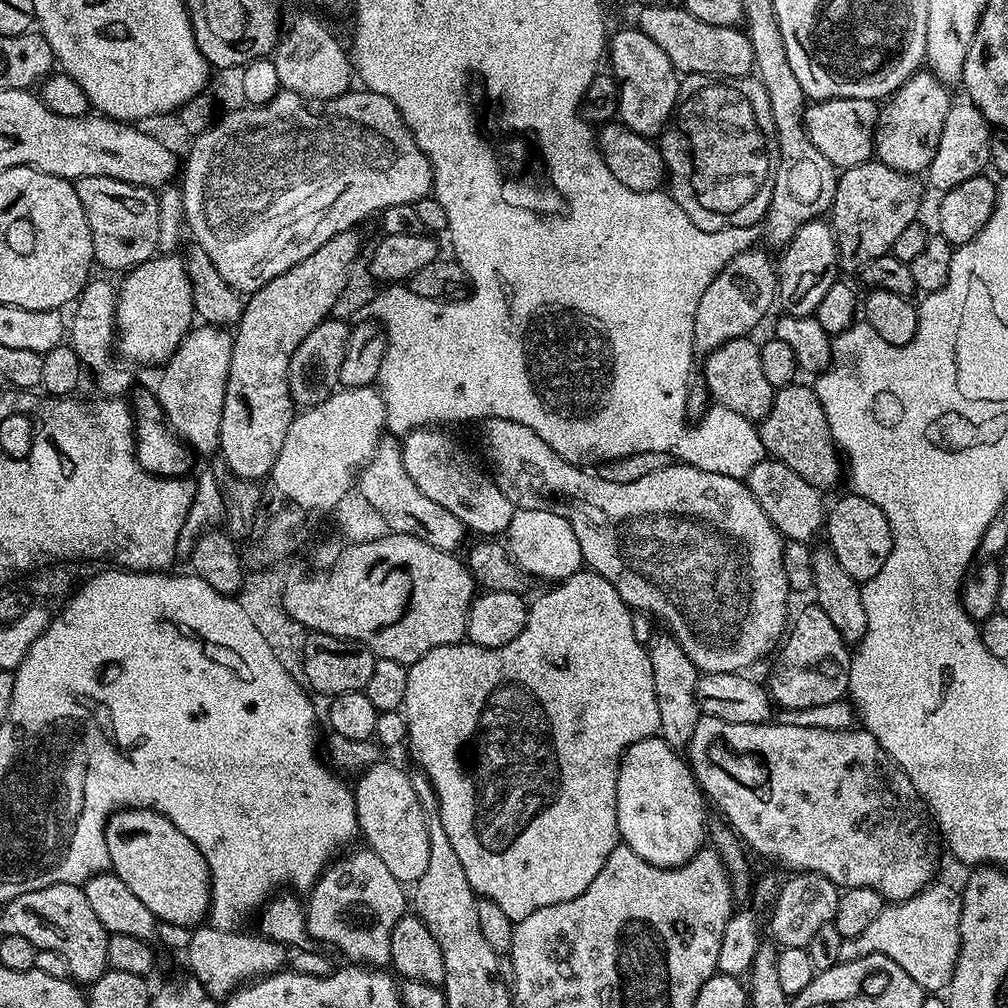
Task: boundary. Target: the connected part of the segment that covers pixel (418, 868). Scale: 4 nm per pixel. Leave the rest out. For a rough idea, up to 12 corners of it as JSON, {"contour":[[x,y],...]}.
{"contour":[[379,762],[354,784],[367,847],[405,886],[430,859],[411,775]]}

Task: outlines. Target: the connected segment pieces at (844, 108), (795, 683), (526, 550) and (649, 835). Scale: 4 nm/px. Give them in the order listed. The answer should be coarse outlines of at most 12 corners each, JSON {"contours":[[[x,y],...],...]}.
{"contours":[[[838,98],[804,110],[810,142],[833,168],[873,159],[877,101]],[[815,602],[766,687],[790,712],[843,699],[851,651]],[[517,507],[506,552],[521,572],[565,580],[584,564],[570,522]],[[659,735],[620,757],[623,843],[659,868],[706,840],[706,797]]]}

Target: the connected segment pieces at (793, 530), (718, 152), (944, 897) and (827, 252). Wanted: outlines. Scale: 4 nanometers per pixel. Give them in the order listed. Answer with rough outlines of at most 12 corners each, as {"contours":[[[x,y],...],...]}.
{"contours":[[[775,458],[746,483],[785,541],[826,524],[825,493]],[[685,75],[658,137],[698,230],[751,228],[774,190],[759,79]],[[933,882],[889,903],[840,959],[882,954],[925,993],[947,989],[960,896]],[[827,219],[801,224],[778,256],[778,304],[811,316],[837,283]]]}

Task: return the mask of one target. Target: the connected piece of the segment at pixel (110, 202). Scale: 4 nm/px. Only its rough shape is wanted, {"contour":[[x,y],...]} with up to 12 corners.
{"contour":[[118,178],[75,181],[95,263],[157,255],[158,202]]}

